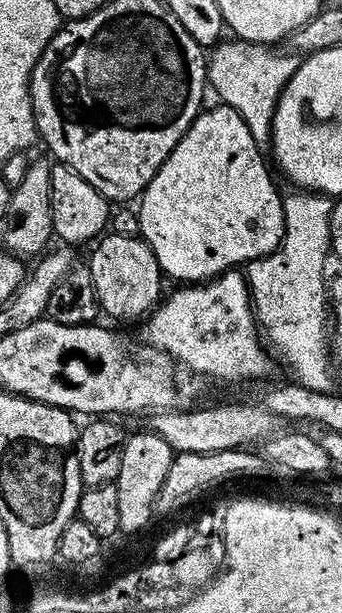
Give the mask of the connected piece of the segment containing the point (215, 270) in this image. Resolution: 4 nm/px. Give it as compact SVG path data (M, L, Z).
M215 104L212 110L207 108L199 113L193 120L193 124L185 132L185 136L181 136L177 148L173 148L173 152L169 152L165 164L161 164L161 168L155 173L153 180L149 180L149 184L144 188L137 202L139 233L142 239L147 242L149 248L153 250L153 255L159 261L162 273L168 279L169 277L176 278L176 283L179 284L206 282L209 278L215 278L227 270L242 267L256 258L264 258L267 254L278 250L283 242L283 233L285 232L284 195L282 193L279 194L278 188L275 187L275 182L271 179L271 174L267 171L266 164L263 163L262 152L264 154L261 146L250 135L250 129L246 126L245 120L233 108L222 104Z

